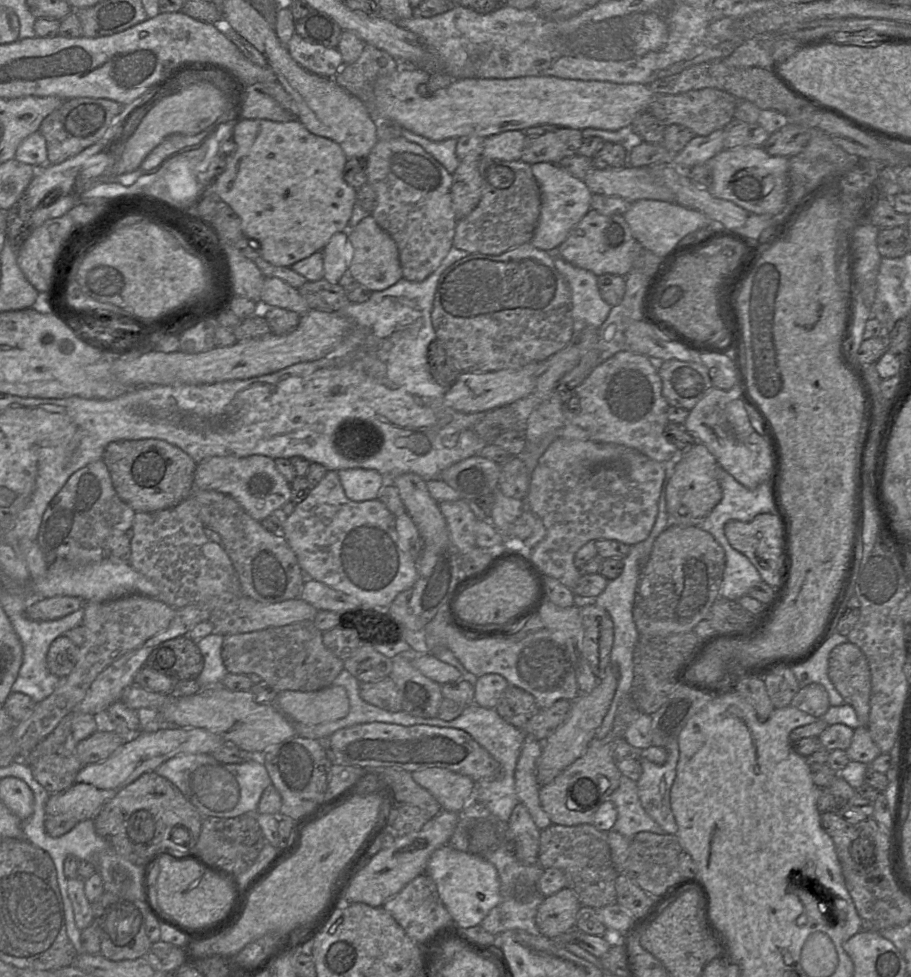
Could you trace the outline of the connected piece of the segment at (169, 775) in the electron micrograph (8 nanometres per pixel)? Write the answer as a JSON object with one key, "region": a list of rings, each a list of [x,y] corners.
{"region":[[[212,754],[177,755],[155,771],[174,783],[203,817],[234,818],[255,814],[264,790],[272,784],[260,757],[254,756],[244,763],[227,764],[215,759]]]}

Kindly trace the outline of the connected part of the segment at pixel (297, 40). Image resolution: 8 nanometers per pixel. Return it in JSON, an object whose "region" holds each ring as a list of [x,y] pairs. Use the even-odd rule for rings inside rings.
{"region":[[[297,33],[293,34],[286,47],[301,67],[319,76],[333,78],[344,66],[337,48],[310,43]]]}

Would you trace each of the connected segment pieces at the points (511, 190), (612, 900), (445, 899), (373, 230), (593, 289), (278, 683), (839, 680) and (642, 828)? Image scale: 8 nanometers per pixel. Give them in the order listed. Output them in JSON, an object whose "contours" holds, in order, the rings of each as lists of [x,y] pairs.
{"contours":[[[[479,158],[482,178],[482,196],[476,208],[465,218],[458,220],[454,230],[452,247],[470,254],[498,256],[512,248],[530,243],[540,216],[541,192],[531,171],[531,165],[518,161]]],[[[551,824],[544,830],[541,830],[537,863],[543,869],[557,868],[563,871],[566,877],[566,888],[570,888],[576,893],[579,902],[583,906],[597,909],[617,904],[616,879],[619,872],[614,867],[611,859],[607,832],[598,830],[593,824],[579,824],[574,826]]],[[[447,844],[431,855],[425,873],[436,883],[442,902],[462,929],[479,925],[501,902],[498,871],[480,856],[459,851]]],[[[371,215],[364,218],[351,232],[347,241],[347,248],[351,247],[351,261],[347,276],[365,286],[368,290],[383,291],[402,278],[399,262],[399,252],[396,243],[383,231]]],[[[556,253],[550,254],[553,255],[553,261],[556,269],[565,278],[570,288],[572,317],[576,323],[576,328],[583,328],[585,326],[599,328],[609,316],[612,306],[607,304],[600,295],[597,283],[598,276],[590,271],[570,264],[560,256],[556,255]]],[[[304,620],[301,622],[292,623],[292,624],[280,626],[280,627],[270,627],[267,629],[257,630],[257,631],[248,632],[248,633],[240,633],[240,634],[224,636],[221,656],[228,673],[245,674],[245,675],[256,674],[259,677],[261,677],[263,681],[267,682],[272,687],[274,687],[277,691],[286,691],[286,690],[317,691],[317,690],[321,690],[323,688],[331,686],[334,679],[340,674],[340,672],[343,669],[345,669],[344,660],[334,655],[328,648],[325,647],[322,640],[322,634],[323,633],[319,629],[317,629],[315,625],[313,624],[313,620]]],[[[855,644],[836,646],[828,658],[828,676],[846,705],[854,708],[861,727],[869,720],[871,674],[867,659]]],[[[621,777],[618,788],[610,795],[617,808],[617,820],[612,830],[627,838],[641,832],[665,834],[661,826],[652,819],[641,805],[635,781]]]]}

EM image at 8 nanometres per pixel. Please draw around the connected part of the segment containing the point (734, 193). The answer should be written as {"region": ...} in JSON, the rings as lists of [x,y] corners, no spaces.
{"region":[[[762,147],[722,150],[707,163],[713,173],[710,192],[757,215],[779,216],[789,204],[789,159],[771,156]]]}

